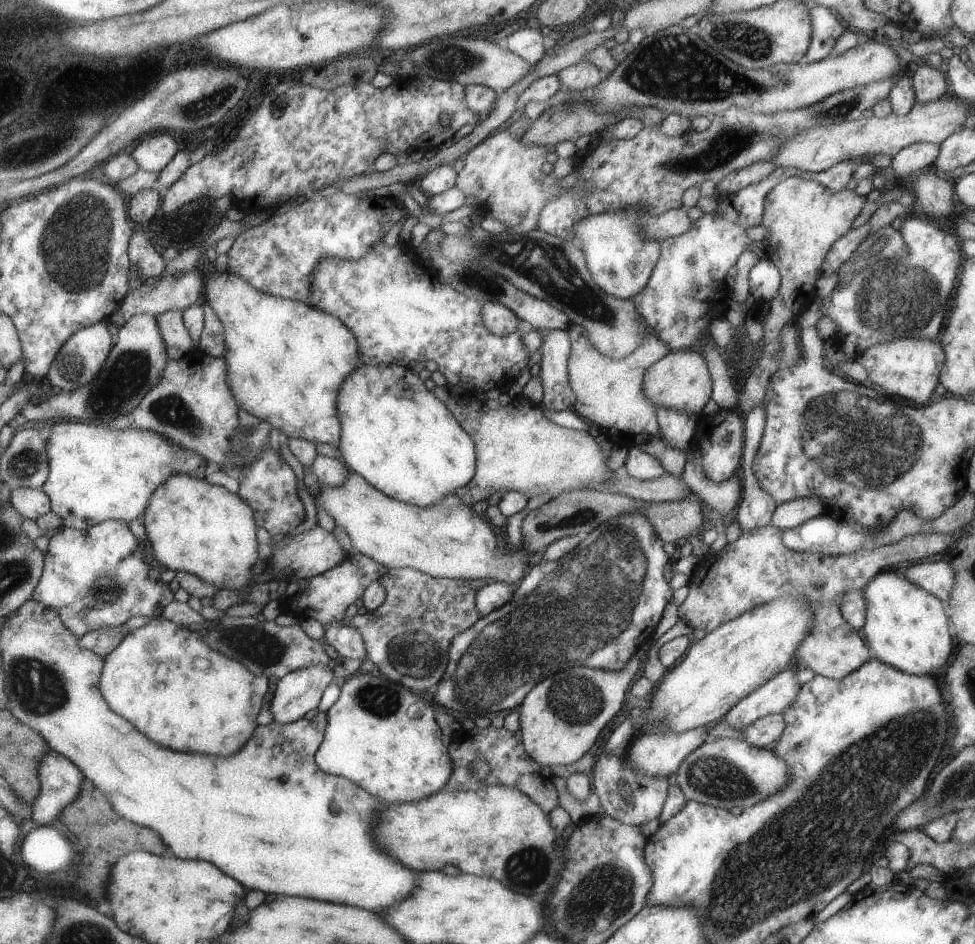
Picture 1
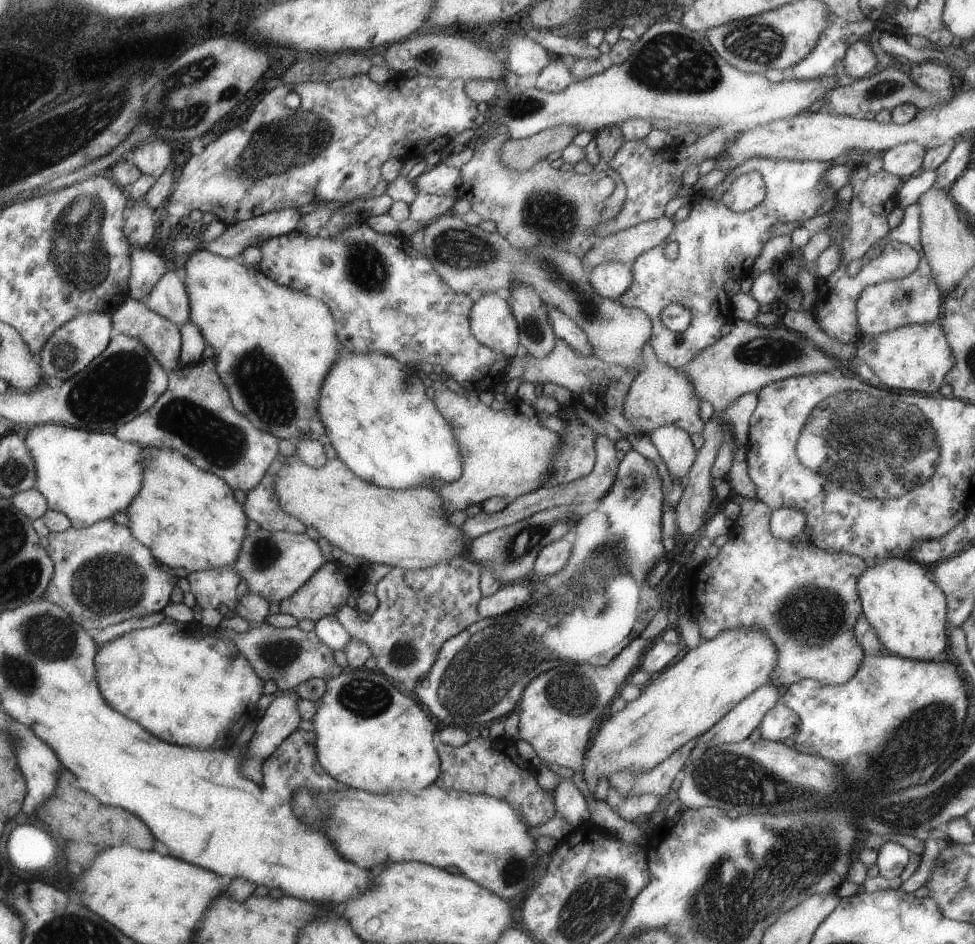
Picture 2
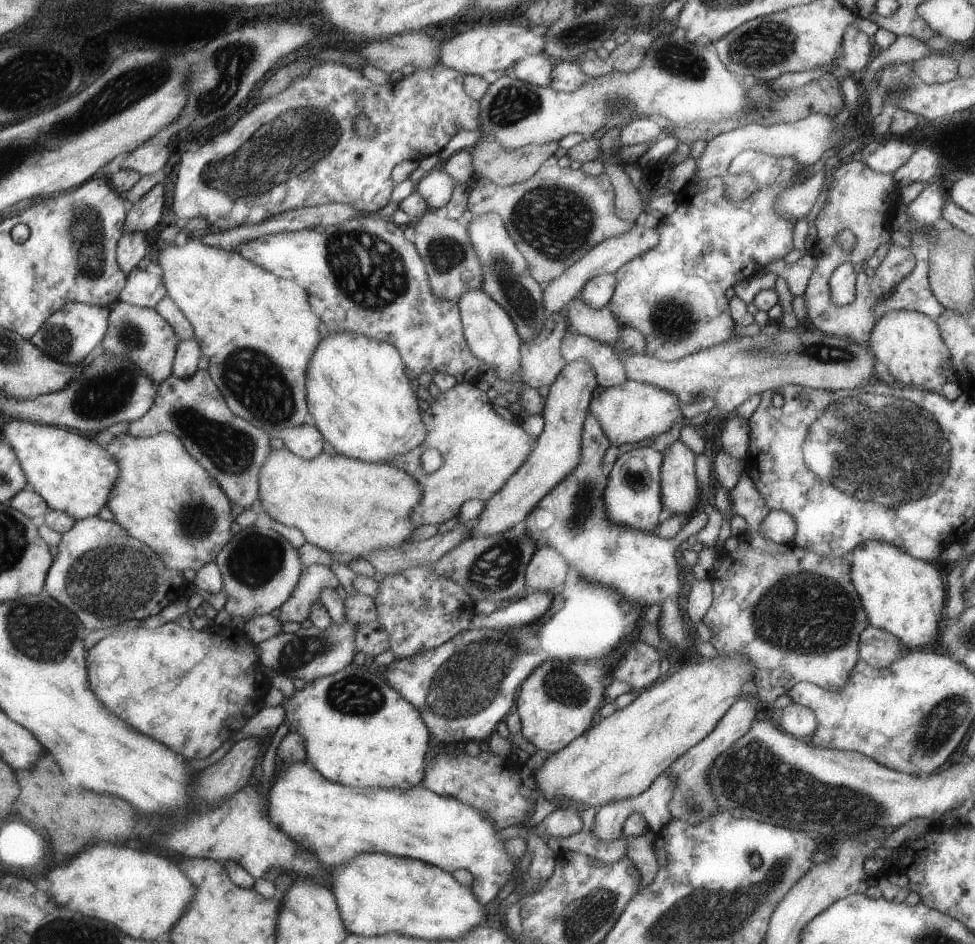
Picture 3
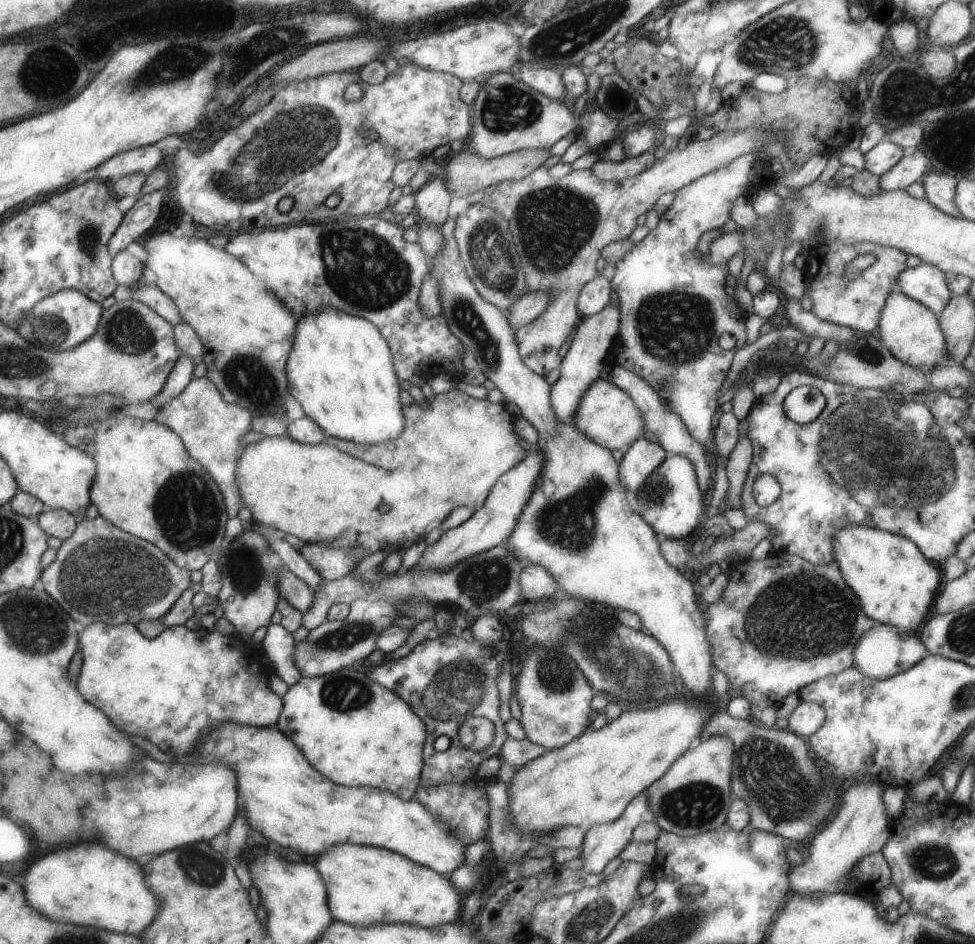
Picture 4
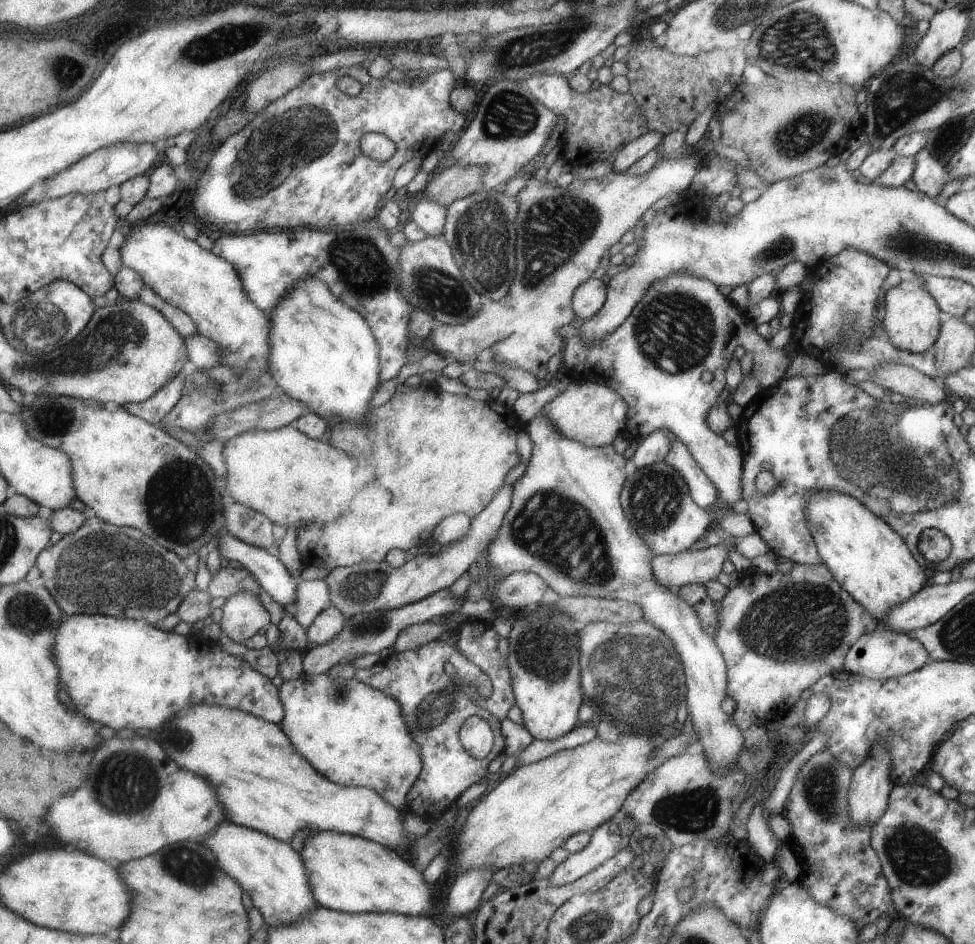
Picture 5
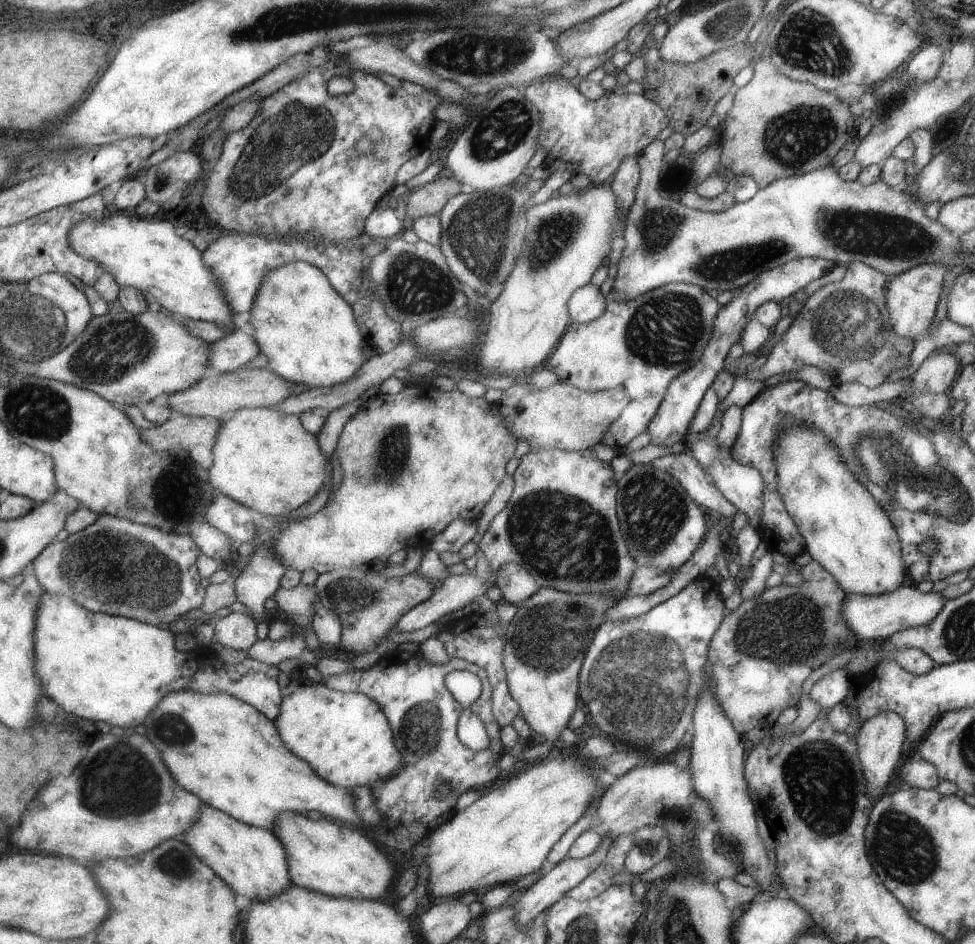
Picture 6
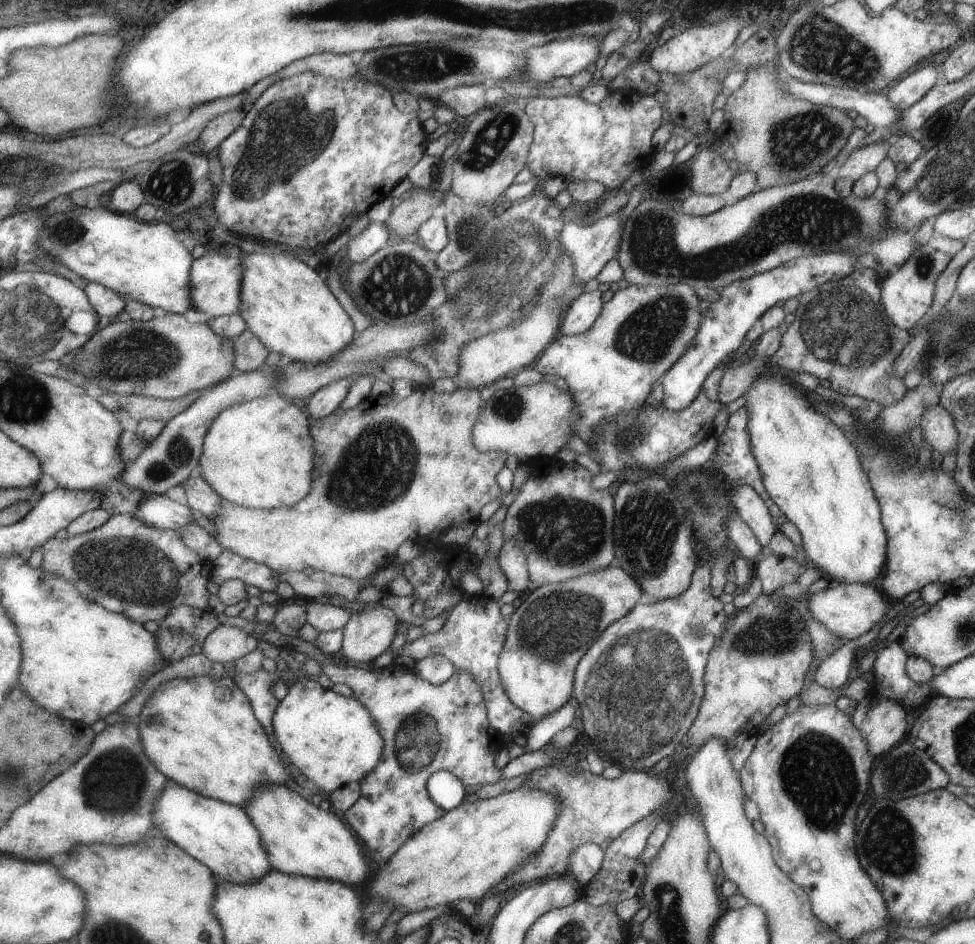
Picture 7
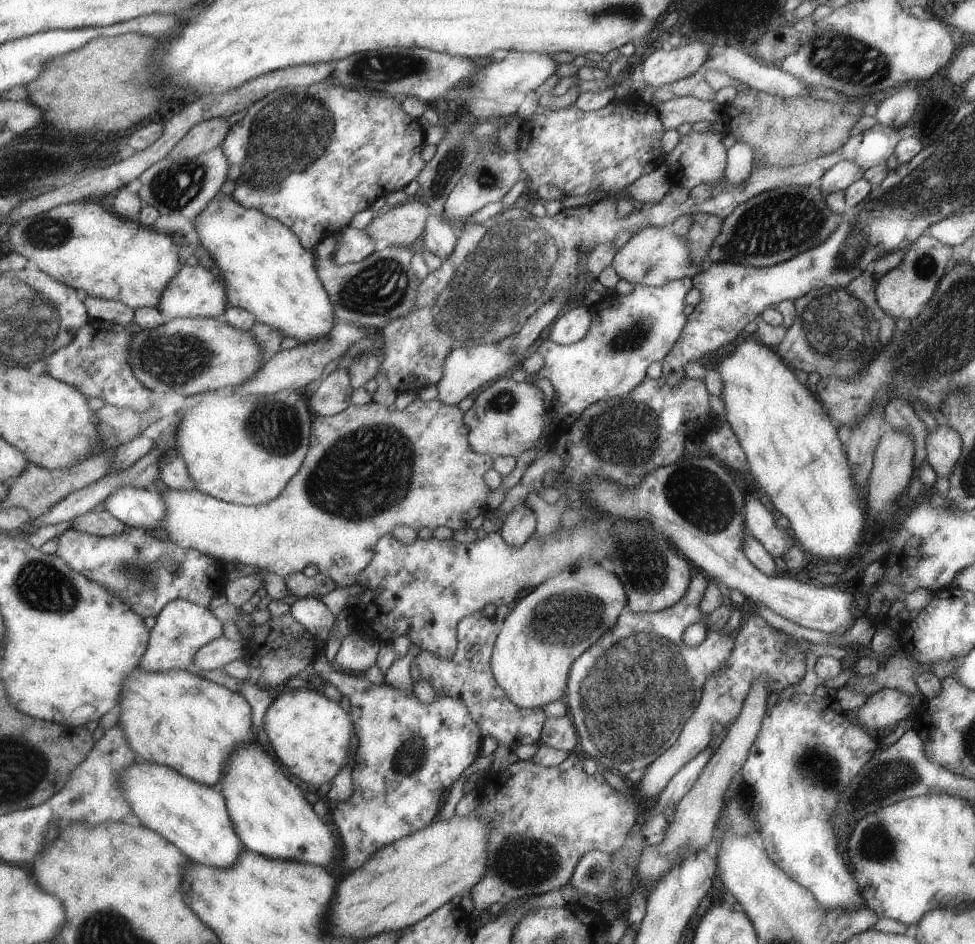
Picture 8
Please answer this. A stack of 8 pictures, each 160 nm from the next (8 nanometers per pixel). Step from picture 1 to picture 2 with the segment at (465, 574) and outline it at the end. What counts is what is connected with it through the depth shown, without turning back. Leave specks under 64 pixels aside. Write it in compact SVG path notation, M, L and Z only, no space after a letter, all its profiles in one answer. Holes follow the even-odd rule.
M295 456L287 457L287 464L278 464L275 467L273 492L279 508L285 510L289 516L301 520L303 526L315 528L319 537L325 538L331 547L335 546L351 556L361 558L369 565L383 564L403 570L423 570L435 566L437 562L467 554L468 541L461 538L457 526L448 523L449 516L441 514L441 498L429 486L417 485L407 490L379 488L371 482L357 478L338 457L328 459L321 468L311 468Z

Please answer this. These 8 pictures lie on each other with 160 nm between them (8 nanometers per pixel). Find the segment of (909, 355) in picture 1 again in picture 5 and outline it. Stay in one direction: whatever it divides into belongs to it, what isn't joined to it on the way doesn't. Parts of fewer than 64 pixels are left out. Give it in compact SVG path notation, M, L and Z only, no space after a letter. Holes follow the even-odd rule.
M915 274L903 275L896 286L886 290L880 314L882 328L894 346L914 353L931 349L943 319L935 299L925 290L924 280Z

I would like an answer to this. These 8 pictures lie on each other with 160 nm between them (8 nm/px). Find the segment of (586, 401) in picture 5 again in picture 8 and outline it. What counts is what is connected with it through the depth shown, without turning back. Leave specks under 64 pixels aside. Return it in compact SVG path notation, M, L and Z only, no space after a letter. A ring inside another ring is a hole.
M509 374L497 377L493 382L474 393L474 401L463 413L468 428L467 442L470 449L480 455L518 457L533 447L543 428L544 393L530 379L516 382Z

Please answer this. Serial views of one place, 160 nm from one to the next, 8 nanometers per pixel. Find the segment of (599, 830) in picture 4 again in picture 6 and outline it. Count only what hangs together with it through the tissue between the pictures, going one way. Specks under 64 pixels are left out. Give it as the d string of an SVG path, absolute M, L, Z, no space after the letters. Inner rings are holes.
M602 836L601 842L597 844L597 848L595 848L589 856L577 858L577 860L565 857L559 863L552 865L549 872L547 871L539 880L533 882L529 888L518 893L516 898L517 902L515 902L515 906L513 906L513 910L515 910L515 914L513 914L515 922L517 922L519 926L525 926L525 924L531 922L539 912L546 911L546 909L550 908L557 900L564 897L567 890L571 890L571 888L577 886L581 880L585 879L585 876L591 874L597 866L601 865L601 862L605 859L605 854L609 852L609 846L611 846L611 844L613 844L613 838Z

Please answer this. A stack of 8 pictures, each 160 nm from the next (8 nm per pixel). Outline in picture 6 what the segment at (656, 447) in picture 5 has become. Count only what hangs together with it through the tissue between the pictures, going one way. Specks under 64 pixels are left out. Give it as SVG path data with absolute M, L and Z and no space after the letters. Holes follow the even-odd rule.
M799 258L791 260L783 265L757 274L749 284L741 287L733 298L725 306L719 308L719 314L715 316L713 322L713 332L711 340L707 342L701 358L695 362L695 366L689 366L683 370L677 378L673 378L665 390L663 400L655 412L655 416L646 426L649 434L649 443L658 446L671 446L677 441L683 440L687 436L688 425L691 423L706 390L711 386L713 379L723 369L723 360L730 346L738 342L745 324L755 312L755 308L763 302L780 302L784 304L791 299L794 293L802 290L807 284L827 275L835 265L827 260L819 258Z

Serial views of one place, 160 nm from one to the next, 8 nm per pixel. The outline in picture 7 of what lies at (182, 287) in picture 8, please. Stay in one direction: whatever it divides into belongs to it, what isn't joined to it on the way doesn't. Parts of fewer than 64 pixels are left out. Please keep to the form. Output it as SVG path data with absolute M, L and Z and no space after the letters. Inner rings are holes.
M227 249L225 252L208 252L193 259L189 269L190 306L201 312L207 320L231 315L238 312L240 280L242 279L242 264L240 252Z

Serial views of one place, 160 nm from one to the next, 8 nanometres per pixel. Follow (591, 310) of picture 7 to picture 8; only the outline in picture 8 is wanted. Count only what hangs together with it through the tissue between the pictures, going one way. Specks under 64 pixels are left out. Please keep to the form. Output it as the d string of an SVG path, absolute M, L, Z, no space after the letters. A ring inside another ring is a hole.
M585 306L571 308L553 320L544 337L558 345L573 344L587 334L590 320L591 308Z

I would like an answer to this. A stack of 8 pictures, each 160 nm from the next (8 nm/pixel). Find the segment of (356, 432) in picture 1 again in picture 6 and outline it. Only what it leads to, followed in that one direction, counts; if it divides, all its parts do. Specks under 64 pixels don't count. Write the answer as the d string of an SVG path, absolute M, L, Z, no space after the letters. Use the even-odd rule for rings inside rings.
M289 262L269 270L269 274L265 272L255 294L255 302L248 312L248 323L255 331L256 346L267 358L265 368L292 385L331 388L335 384L347 382L365 362L362 352L364 337L357 327L351 306L335 292L323 274L307 262Z

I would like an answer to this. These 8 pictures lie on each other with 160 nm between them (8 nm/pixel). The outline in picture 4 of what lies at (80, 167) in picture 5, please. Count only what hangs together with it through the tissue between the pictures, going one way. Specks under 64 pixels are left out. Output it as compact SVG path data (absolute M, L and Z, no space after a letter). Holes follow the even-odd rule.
M145 145L106 158L95 167L95 176L101 180L117 180L125 175L145 173L155 169L163 158L161 151L154 145Z

